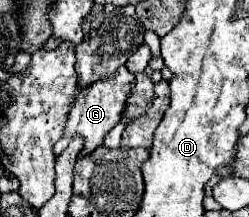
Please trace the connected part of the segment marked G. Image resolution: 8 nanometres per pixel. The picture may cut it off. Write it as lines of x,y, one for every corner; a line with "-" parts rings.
120,66
112,78
102,78
98,82
92,82
86,88
80,88
78,94
76,94
76,98
74,98
74,102
70,104
70,112
68,112
68,120
66,120
66,126
64,126
64,134
56,142
54,154
60,154
70,144
72,134
82,134
84,140
86,140
86,146
82,150
82,156
86,156
86,154
94,152
98,146
102,146
104,136
122,118
122,110
126,106
126,98
130,94
132,86
134,86
134,74
126,66

